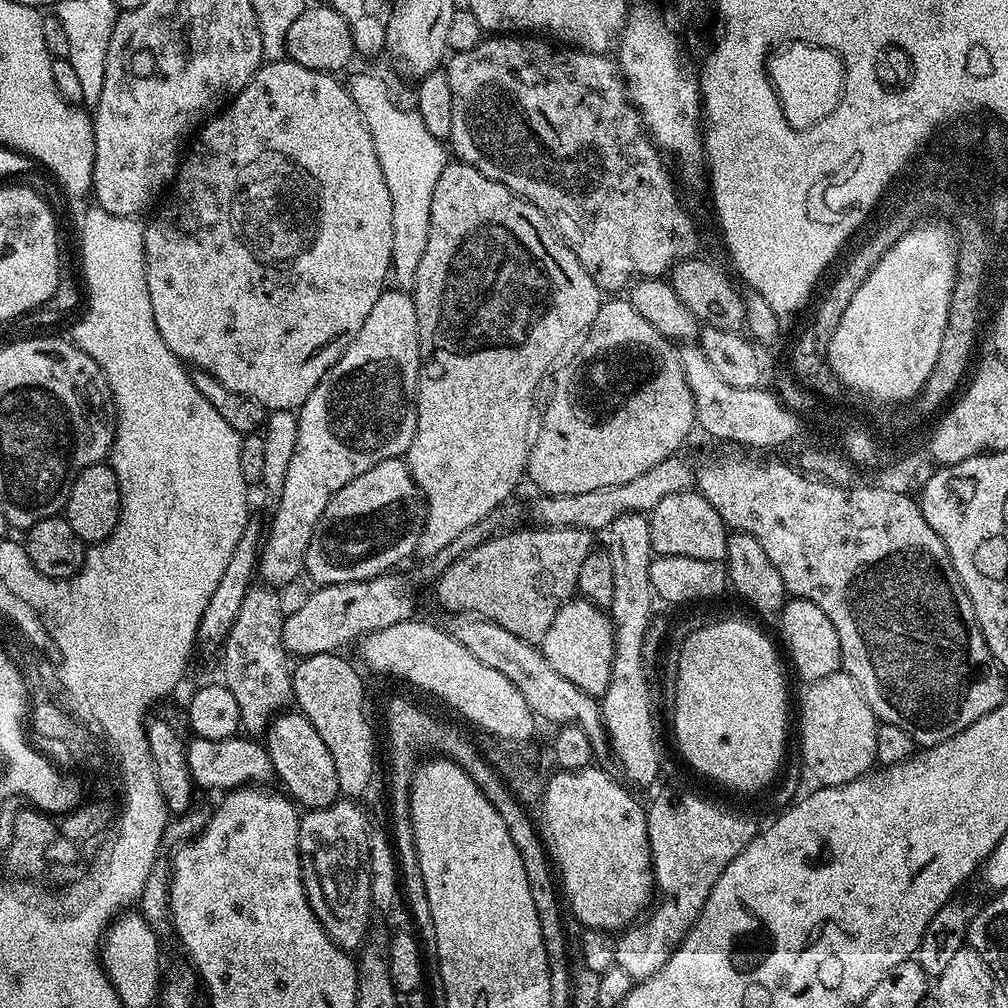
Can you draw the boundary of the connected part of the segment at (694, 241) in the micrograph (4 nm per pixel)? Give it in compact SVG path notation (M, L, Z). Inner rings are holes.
M492 34L481 40L478 46L474 46L474 50L455 53L447 61L446 71L450 94L454 94L454 126L450 126L450 148L452 144L451 151L454 156L456 151L455 159L461 164L474 166L474 170L486 174L486 178L506 186L522 199L529 200L567 241L578 262L582 262L586 274L590 274L601 293L616 294L619 293L616 292L619 288L627 289L641 278L663 277L671 273L675 264L693 259L699 253L696 252L700 248L700 232L696 229L696 220L688 213L687 206L680 201L680 196L676 193L677 181L674 176L672 181L672 176L664 165L665 157L648 135L644 122L640 119L640 111L628 97L628 89L624 86L624 78L620 74L617 61L611 55L583 52L580 48L571 46L557 46L532 34Z

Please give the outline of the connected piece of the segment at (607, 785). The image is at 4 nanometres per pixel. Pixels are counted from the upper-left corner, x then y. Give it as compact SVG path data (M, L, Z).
M596 766L554 772L544 785L542 832L550 845L567 907L572 907L584 928L619 934L637 923L654 900L645 805L640 805L619 779L612 780Z

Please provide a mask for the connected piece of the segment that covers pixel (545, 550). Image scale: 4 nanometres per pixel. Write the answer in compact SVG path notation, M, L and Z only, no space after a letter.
M527 527L501 531L474 546L474 550L459 556L442 573L440 579L435 581L434 588L442 607L460 612L456 614L471 614L482 620L493 620L495 624L502 626L502 630L510 630L510 634L539 645L546 630L550 630L550 622L554 622L560 607L577 595L578 570L594 550L594 536L581 528Z

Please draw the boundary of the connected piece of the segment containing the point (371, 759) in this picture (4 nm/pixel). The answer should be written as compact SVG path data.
M319 652L313 656L303 657L292 670L292 698L295 707L307 718L310 726L314 726L314 730L318 730L318 735L321 736L326 750L330 750L330 758L334 758L334 771L338 774L338 786L340 787L339 795L344 798L360 798L360 795L371 786L372 775L376 772L376 732L372 729L372 720L368 717L367 706L364 705L364 680L356 673L355 666L350 661L343 660L340 656L343 655L337 654L336 652Z

